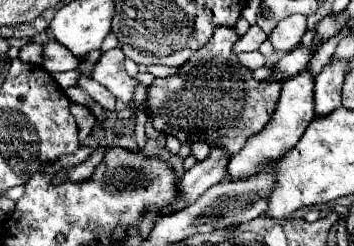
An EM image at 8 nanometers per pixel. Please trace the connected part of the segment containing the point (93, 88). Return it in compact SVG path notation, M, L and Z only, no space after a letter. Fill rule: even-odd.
M81 77L81 79L79 79L79 85L81 85L81 87L91 95L91 99L97 101L103 109L109 109L109 111L115 109L111 91L107 91L101 83L97 83L95 79L89 79L89 77Z

